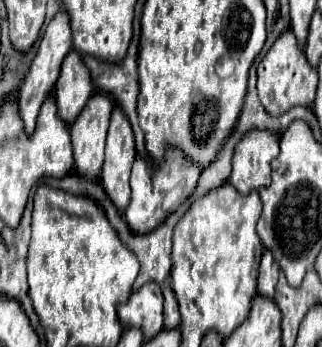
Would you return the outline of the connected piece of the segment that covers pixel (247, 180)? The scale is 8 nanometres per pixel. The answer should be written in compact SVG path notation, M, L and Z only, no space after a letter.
M248 131L236 145L230 183L238 193L270 185L270 163L278 155L278 137L270 131Z

